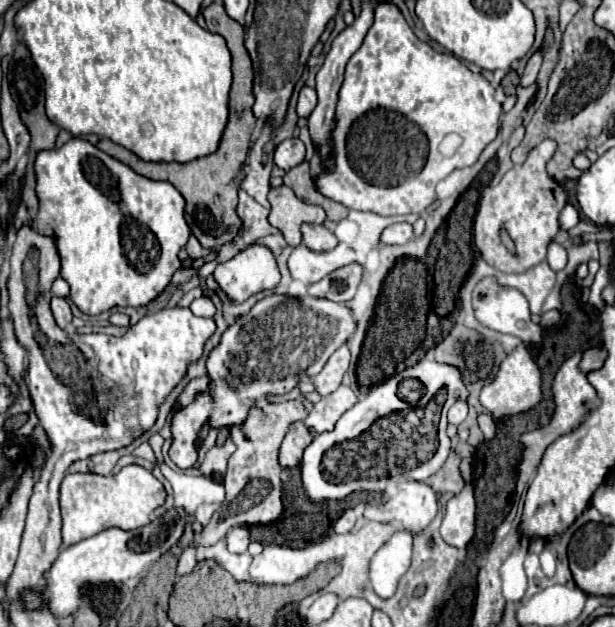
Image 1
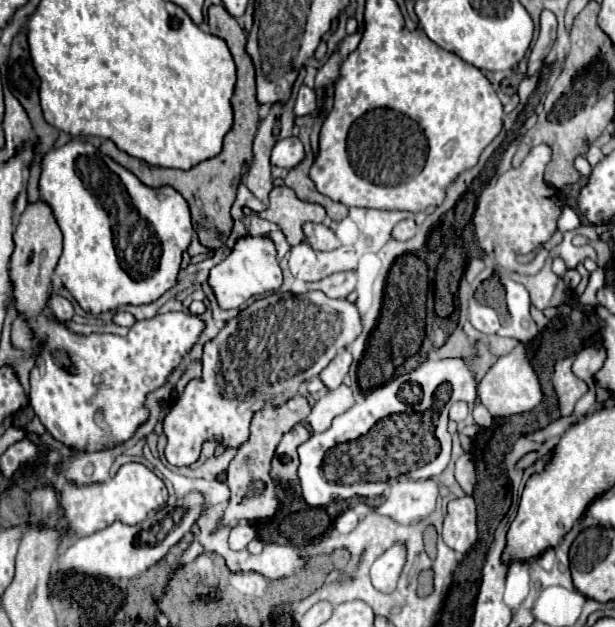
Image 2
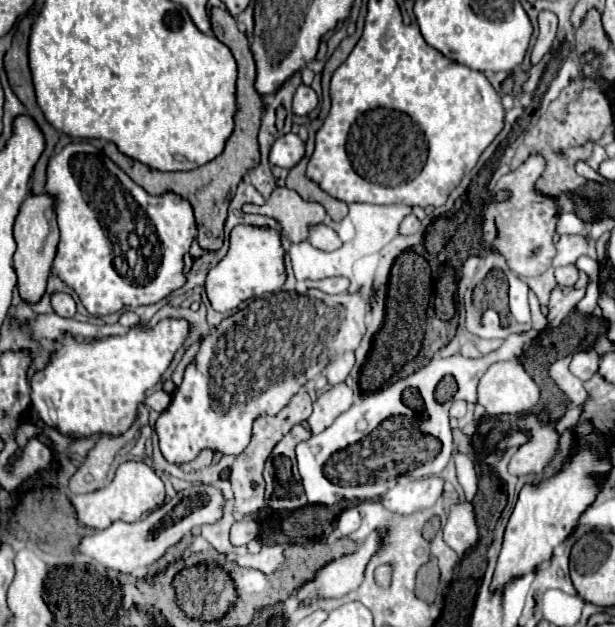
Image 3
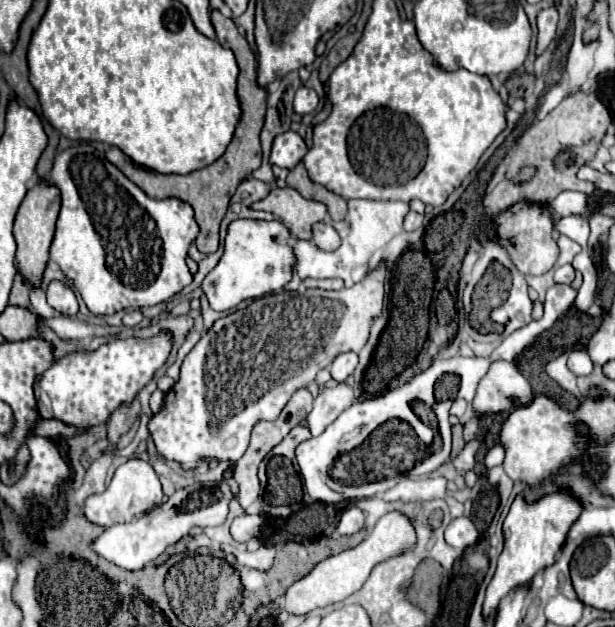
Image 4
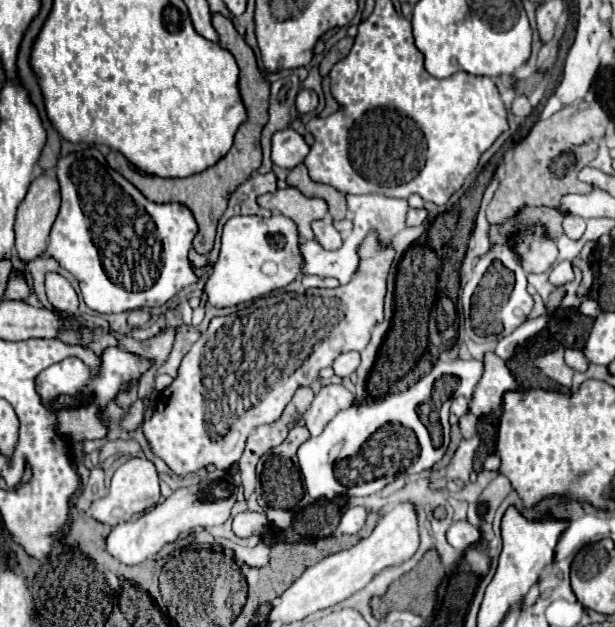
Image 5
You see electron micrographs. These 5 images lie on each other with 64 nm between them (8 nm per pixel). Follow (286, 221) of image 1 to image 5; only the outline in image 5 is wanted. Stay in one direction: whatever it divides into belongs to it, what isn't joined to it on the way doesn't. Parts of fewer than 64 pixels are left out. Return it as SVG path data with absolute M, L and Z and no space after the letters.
M290 186L284 190L276 190L272 194L260 196L258 206L294 220L300 232L300 240L312 240L314 238L312 228L310 228L312 220L320 220L328 212L328 204L324 200L306 198L300 190L290 188Z

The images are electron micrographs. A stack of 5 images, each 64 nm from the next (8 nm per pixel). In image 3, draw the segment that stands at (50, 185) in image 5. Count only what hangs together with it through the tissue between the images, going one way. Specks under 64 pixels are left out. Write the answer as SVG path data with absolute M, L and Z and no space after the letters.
M46 194L38 196L28 196L26 202L22 204L16 224L14 224L14 240L18 244L18 250L14 254L14 270L18 276L18 292L20 298L26 300L28 304L40 302L40 298L46 292L46 282L52 270L52 262L56 258L56 248L60 242L60 230L56 224L56 210L54 210L54 200Z

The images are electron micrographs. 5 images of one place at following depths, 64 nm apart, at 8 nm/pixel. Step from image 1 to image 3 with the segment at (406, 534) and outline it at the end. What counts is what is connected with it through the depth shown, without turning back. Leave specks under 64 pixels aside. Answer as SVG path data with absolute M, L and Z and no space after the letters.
M382 564L374 570L374 580L378 586L382 588L388 588L390 582L392 582L392 564Z

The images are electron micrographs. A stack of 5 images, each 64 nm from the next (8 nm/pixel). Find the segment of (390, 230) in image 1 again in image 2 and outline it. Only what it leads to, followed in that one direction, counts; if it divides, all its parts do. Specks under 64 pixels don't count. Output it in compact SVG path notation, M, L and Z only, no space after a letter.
M402 220L400 224L396 224L396 228L392 228L392 240L398 240L398 242L410 240L414 234L416 234L414 220Z

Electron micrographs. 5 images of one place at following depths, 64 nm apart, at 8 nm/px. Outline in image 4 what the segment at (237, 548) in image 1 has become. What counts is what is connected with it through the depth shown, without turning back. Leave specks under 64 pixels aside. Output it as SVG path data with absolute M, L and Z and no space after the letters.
M242 514L232 522L230 534L236 542L248 542L250 538L260 534L262 522L264 522L264 518L260 514Z

